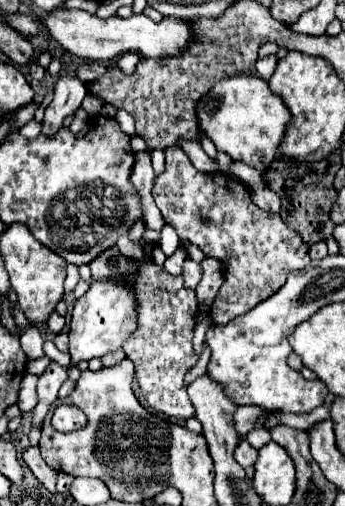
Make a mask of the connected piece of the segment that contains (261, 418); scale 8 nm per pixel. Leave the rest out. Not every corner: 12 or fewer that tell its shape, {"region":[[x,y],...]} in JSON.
{"region":[[240,406],[234,412],[235,428],[244,436],[264,426],[266,410]]}

